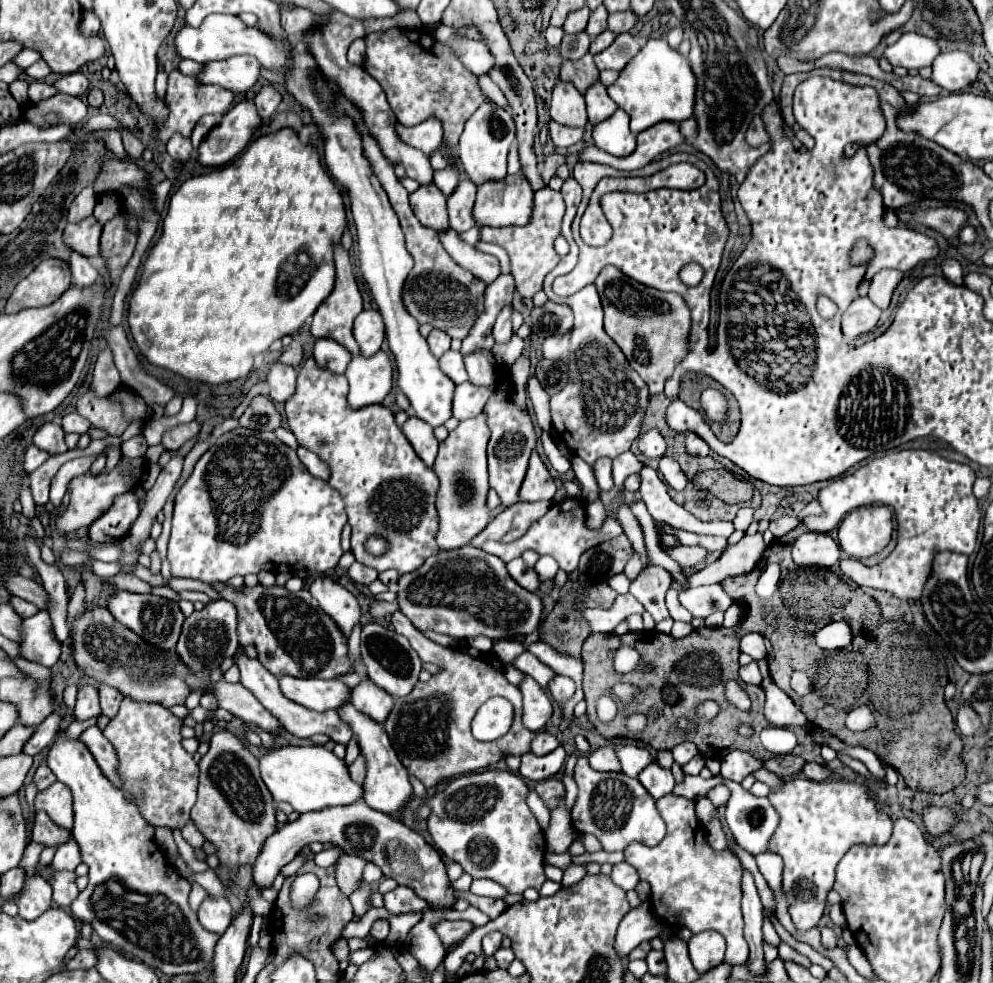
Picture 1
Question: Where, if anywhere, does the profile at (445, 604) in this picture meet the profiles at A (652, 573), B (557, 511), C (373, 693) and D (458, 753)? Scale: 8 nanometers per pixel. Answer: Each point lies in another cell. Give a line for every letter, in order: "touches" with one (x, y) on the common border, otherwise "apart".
A: apart
B: touches (493, 554)
C: apart
D: touches (410, 621)

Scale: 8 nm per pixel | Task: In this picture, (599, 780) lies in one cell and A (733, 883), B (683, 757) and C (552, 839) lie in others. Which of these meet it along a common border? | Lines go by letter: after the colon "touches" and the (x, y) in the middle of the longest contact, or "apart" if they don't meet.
A: touches (661, 839)
B: apart
C: touches (573, 824)

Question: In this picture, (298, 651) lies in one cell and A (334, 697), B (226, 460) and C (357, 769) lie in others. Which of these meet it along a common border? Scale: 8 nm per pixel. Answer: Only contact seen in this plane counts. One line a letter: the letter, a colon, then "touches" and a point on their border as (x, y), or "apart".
A: touches (306, 678)
B: touches (218, 581)
C: apart

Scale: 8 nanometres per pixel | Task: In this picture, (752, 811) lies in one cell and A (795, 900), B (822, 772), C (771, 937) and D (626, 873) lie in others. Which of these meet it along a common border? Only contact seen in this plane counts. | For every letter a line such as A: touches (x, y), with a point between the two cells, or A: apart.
A: touches (775, 810)
B: apart
C: apart
D: apart

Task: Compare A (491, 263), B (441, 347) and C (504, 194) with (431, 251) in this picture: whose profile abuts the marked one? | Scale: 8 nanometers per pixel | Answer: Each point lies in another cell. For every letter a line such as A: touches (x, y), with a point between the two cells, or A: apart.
A: touches (457, 262)
B: touches (443, 330)
C: apart

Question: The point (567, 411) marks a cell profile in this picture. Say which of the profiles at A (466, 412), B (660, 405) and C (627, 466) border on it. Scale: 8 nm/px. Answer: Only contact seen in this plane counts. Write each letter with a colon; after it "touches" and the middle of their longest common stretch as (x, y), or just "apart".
A: apart
B: touches (644, 413)
C: touches (621, 453)

